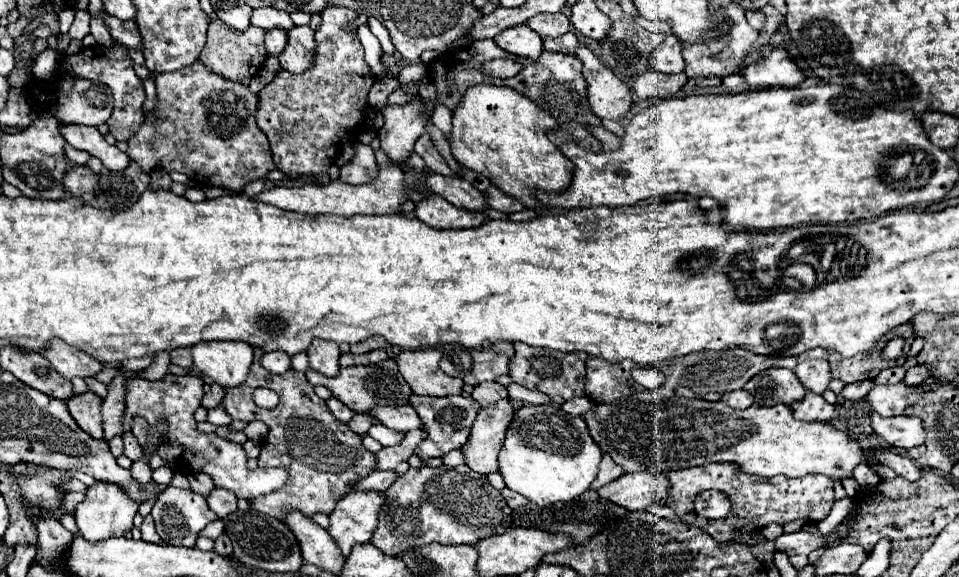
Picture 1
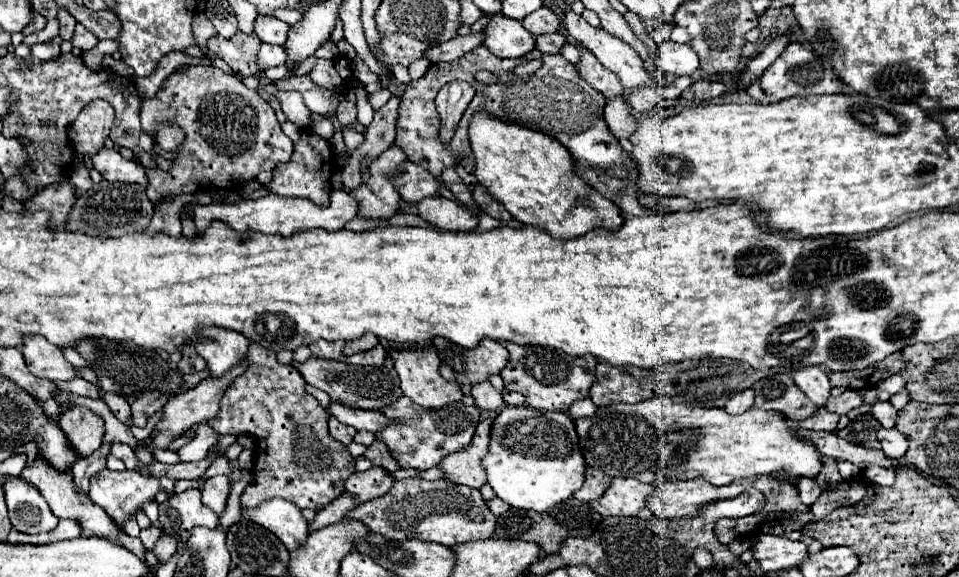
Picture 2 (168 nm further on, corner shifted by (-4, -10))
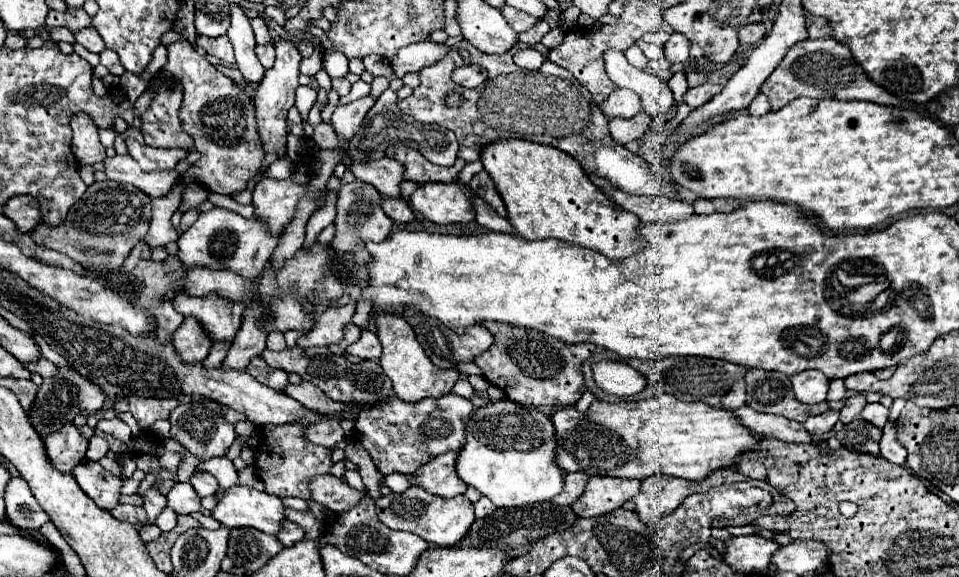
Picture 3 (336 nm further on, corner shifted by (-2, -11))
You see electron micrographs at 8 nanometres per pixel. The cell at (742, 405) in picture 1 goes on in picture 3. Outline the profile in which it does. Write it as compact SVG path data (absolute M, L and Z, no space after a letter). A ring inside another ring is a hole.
M738 381L734 383L734 387L724 395L720 407L728 409L728 411L736 411L738 407L744 407L746 405L746 383L744 381Z

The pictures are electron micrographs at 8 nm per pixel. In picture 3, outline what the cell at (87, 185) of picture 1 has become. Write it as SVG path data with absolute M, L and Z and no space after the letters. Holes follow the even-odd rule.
M30 195L12 197L4 205L4 215L14 221L18 231L30 233L38 225L38 203L34 203L34 199L30 199Z

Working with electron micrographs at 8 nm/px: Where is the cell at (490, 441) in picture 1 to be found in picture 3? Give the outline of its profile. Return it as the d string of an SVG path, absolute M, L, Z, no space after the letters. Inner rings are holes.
M448 451L444 455L438 455L430 463L422 465L410 479L414 485L420 485L434 495L456 497L468 489L468 485L462 483L462 479L458 479L456 461L458 451Z

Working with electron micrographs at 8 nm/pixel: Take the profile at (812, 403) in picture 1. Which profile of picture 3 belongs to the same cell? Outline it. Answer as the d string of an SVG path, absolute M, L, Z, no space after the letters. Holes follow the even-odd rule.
M826 411L822 415L806 419L804 421L804 429L810 431L810 433L814 433L814 435L822 435L822 433L832 431L836 423L838 423L838 411Z

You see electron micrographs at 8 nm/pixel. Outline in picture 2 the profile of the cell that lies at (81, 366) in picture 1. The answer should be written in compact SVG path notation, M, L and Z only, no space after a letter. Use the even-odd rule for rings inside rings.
M24 336L22 354L28 370L34 376L48 378L48 380L72 380L78 376L62 356L60 348L50 344L46 338Z

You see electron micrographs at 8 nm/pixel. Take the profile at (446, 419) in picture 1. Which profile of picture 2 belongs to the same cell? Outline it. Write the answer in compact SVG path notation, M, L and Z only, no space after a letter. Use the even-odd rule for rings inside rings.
M402 396L390 406L380 410L392 424L388 424L384 430L376 432L376 440L384 442L392 454L392 458L400 464L400 468L416 468L416 470L428 470L440 464L440 458L464 450L478 426L480 410L476 406L466 406L462 402L448 404L444 408L426 410L414 404L410 398Z

